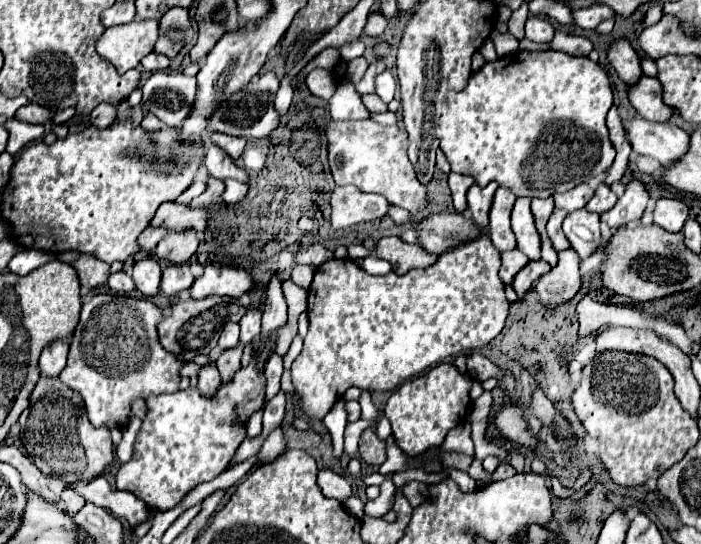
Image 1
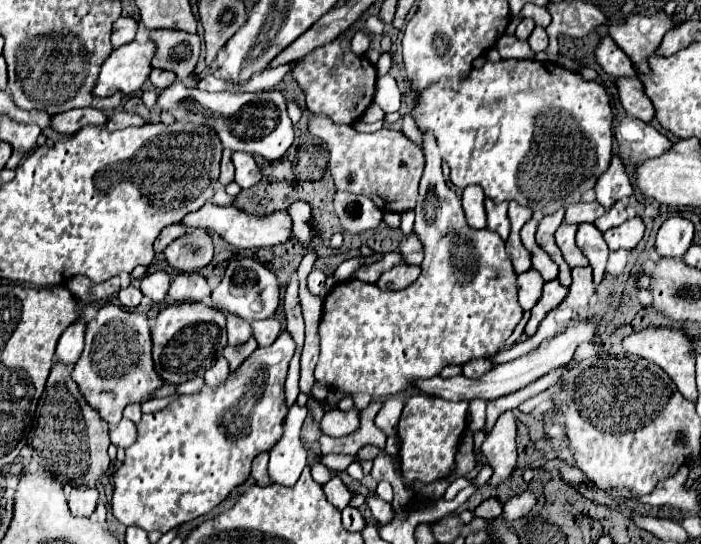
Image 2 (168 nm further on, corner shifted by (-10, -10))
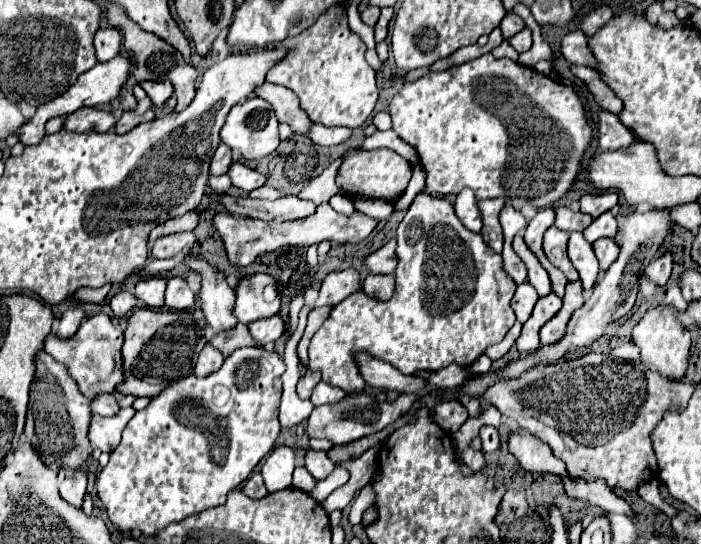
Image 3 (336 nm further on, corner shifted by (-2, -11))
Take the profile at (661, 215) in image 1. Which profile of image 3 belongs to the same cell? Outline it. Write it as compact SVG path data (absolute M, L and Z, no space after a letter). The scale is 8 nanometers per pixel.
M664 254L662 258L658 260L652 260L644 272L644 276L654 282L656 286L664 286L670 278L670 272L672 272L672 256L670 254Z

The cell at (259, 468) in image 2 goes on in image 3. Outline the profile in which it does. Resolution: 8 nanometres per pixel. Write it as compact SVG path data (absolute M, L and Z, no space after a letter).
M252 474L250 480L244 484L242 490L244 490L248 496L252 496L252 498L262 498L262 496L268 494L268 490L264 488L264 480L262 480L260 474Z

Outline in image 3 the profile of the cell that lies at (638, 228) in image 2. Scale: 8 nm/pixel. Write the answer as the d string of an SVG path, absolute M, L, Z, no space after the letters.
M614 238L596 240L596 242L592 244L592 248L594 248L594 254L596 254L598 262L600 262L600 270L602 270L602 272L606 272L606 270L610 268L610 264L618 258L618 246L616 246Z

